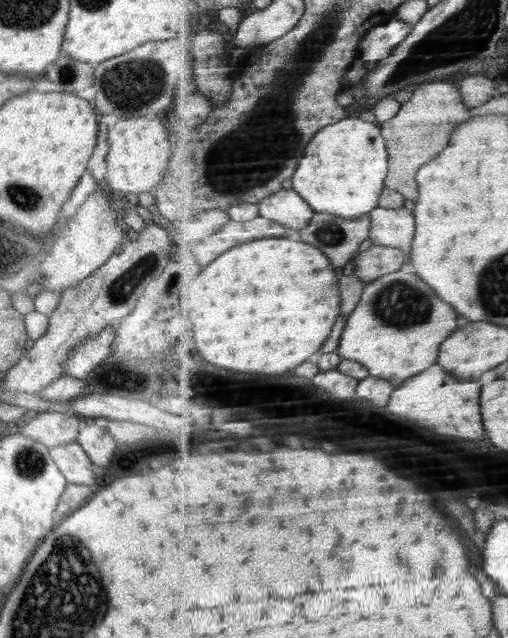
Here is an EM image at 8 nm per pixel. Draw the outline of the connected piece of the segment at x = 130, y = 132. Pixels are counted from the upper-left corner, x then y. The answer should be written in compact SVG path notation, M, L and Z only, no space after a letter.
M161 116L133 117L121 119L107 131L107 173L103 184L109 190L121 191L125 194L140 194L148 201L151 192L162 182L163 174L168 170L172 154L174 137L163 127Z

